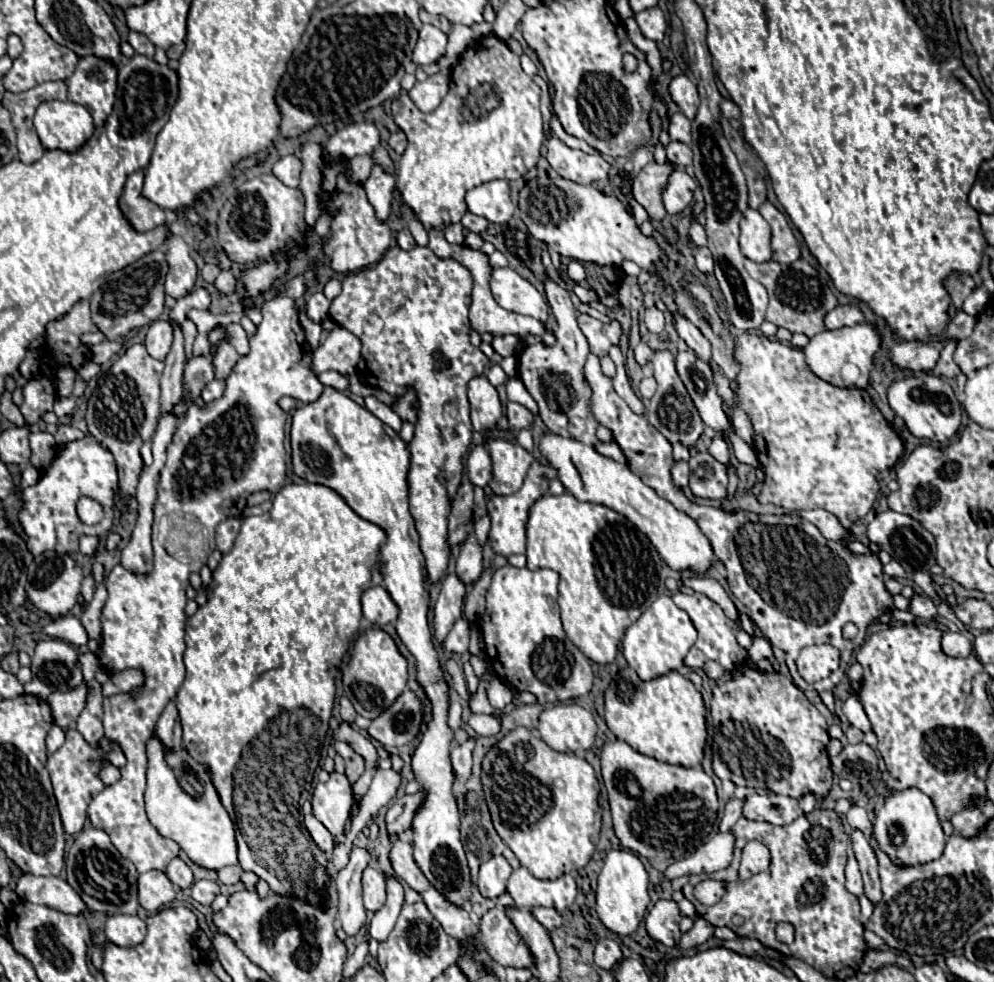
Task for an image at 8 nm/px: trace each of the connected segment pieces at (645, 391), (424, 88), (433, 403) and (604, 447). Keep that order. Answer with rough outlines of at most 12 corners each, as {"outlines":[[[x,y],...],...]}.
{"outlines":[[[645,376],[639,384],[643,398],[651,398],[657,390],[653,376]],[[433,74],[415,82],[409,98],[421,112],[433,112],[449,80]],[[393,246],[343,276],[329,318],[363,376],[421,410],[409,508],[427,582],[473,442],[471,276]],[[599,442],[595,450],[615,462],[625,462],[615,442]]]}

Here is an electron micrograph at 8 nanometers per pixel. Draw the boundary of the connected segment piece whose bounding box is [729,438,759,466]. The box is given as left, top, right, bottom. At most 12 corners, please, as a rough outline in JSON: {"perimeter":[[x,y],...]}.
{"perimeter":[[729,438],[739,462],[757,466],[755,452],[741,440]]}

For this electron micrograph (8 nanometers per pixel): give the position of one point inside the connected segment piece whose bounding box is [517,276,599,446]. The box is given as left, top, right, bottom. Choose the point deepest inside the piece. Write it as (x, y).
(553, 375)

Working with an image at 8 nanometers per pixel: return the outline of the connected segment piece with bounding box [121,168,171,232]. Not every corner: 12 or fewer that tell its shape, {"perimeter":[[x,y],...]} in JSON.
{"perimeter":[[143,168],[129,174],[121,212],[137,232],[171,228],[169,216],[141,196]]}

